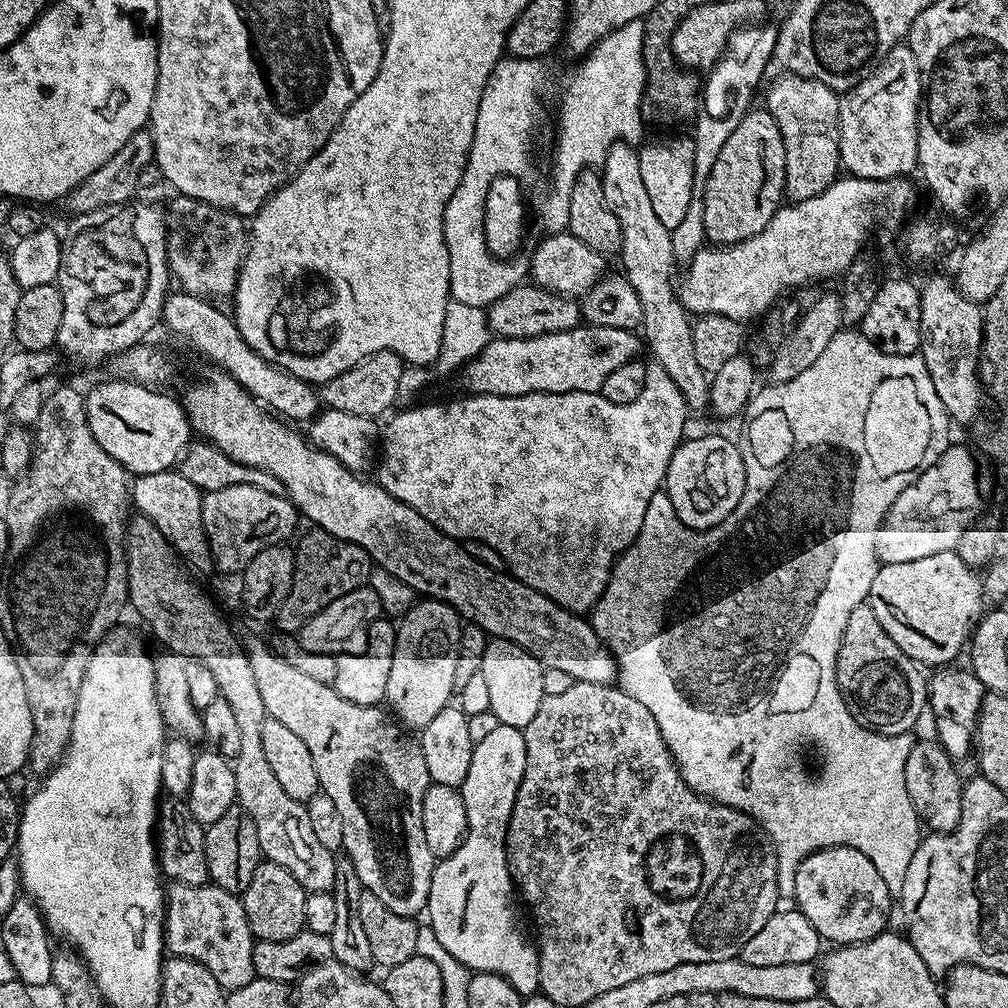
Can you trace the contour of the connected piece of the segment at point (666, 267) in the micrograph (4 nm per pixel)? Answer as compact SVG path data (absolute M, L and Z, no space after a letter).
M631 143L612 145L602 165L601 186L605 191L606 206L613 211L621 227L618 256L624 259L623 275L627 276L630 286L634 286L638 302L642 302L643 343L652 351L651 359L674 378L689 409L703 409L708 402L710 380L698 366L698 358L694 358L693 321L688 309L680 302L674 276L672 280L672 267L677 263L672 234L669 228L662 226L662 222L658 222L658 214L654 214L654 206L650 206L650 194L646 194L642 182L640 153Z

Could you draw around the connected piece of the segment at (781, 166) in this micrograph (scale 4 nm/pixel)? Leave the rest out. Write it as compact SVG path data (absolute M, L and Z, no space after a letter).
M749 110L742 122L738 122L734 134L726 138L726 146L722 146L710 170L710 178L702 186L706 234L716 246L737 244L757 236L782 207L786 196L786 150L778 122L774 122L766 110L756 111Z

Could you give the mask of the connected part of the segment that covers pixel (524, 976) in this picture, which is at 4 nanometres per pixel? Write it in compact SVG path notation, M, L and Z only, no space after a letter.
M500 724L491 734L486 734L482 742L474 745L470 758L470 774L466 774L464 787L459 789L466 806L468 832L463 842L433 867L426 909L427 923L434 930L434 934L438 934L438 942L442 942L442 946L446 946L446 950L450 950L450 954L454 954L458 962L465 964L473 973L493 972L506 978L506 982L510 982L510 986L514 986L514 990L518 990L521 997L540 991L540 953L529 933L527 936L520 929L515 908L515 904L518 904L518 893L512 883L506 858L506 830L525 770L526 742L521 729Z

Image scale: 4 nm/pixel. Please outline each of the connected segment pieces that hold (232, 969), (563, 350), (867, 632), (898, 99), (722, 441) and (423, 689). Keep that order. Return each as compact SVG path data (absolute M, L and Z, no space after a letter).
M171 883L165 891L164 938L169 955L184 957L205 966L226 992L241 989L256 978L253 962L253 946L256 940L249 928L243 901L225 888L213 884L198 887Z
M581 326L525 340L494 338L482 350L482 354L478 354L467 364L462 377L464 376L464 384L468 387L465 389L477 396L521 396L535 392L599 392L602 382L606 382L612 371L618 370L618 366L626 366L628 360L637 359L639 352L636 351L639 348L642 348L642 340L635 331L608 326Z
M867 602L857 604L856 609L846 618L844 633L840 639L840 649L836 655L836 681L838 690L850 710L850 714L864 728L878 734L897 736L903 732L911 733L912 727L920 720L920 715L925 715L928 703L928 682L921 665L911 660L901 648L882 630L882 622L874 618L874 610Z
M907 46L890 50L887 62L840 102L840 163L853 176L878 180L904 178L917 167L922 85L914 54Z
M696 436L685 439L670 458L663 487L672 503L673 513L687 528L703 530L721 524L744 493L744 459L739 447L724 436Z
M431 598L414 603L399 621L384 700L401 725L422 730L438 715L438 710L449 707L448 699L453 699L457 691L454 666L461 627L462 618L450 605Z

